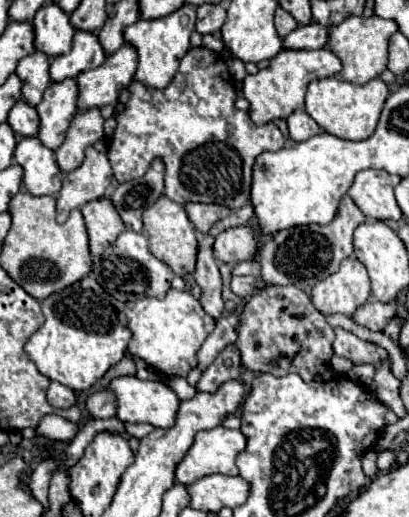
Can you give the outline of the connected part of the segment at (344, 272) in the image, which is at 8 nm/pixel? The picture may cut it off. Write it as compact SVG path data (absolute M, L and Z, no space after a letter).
M348 257L334 275L314 285L310 297L322 315L342 313L350 317L370 297L368 271L356 257Z

